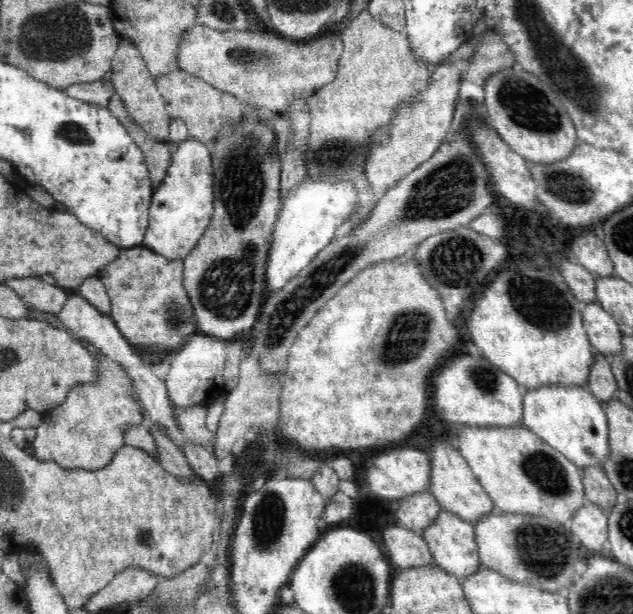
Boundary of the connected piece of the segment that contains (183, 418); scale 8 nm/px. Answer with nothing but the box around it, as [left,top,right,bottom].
[174,404,216,445]

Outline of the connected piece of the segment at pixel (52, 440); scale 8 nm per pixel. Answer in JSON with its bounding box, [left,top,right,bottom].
[29,353,146,470]

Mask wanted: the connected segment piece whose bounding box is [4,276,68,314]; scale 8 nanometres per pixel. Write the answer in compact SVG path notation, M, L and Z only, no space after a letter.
M40 277L10 278L4 280L10 288L14 289L22 301L37 312L51 312L58 314L68 298L68 290L42 282Z

